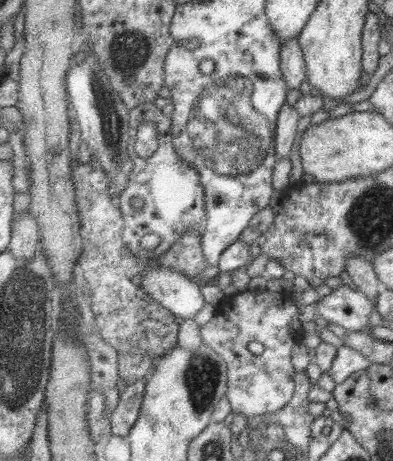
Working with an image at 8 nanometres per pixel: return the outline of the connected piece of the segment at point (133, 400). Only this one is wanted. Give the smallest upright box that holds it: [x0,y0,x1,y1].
[112,378,148,437]

